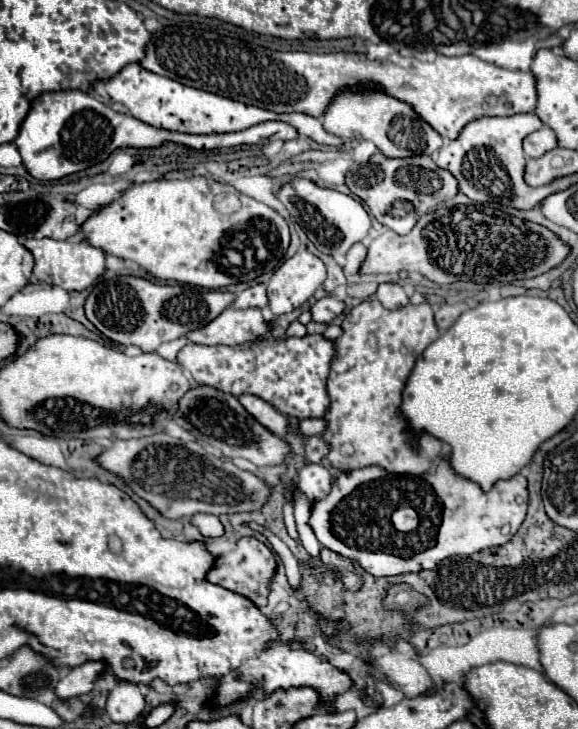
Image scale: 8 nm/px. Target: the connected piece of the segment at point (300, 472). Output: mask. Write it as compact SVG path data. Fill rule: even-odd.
M303 462L297 468L297 476L295 476L295 486L311 500L319 500L323 498L329 490L331 490L331 474L323 464L311 464L311 462Z

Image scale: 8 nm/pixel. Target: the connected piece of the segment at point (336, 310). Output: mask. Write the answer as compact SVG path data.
M325 296L325 298L317 300L317 302L311 306L311 320L313 320L313 322L325 322L325 324L329 324L329 322L335 320L343 310L345 310L343 302L335 300L333 296Z

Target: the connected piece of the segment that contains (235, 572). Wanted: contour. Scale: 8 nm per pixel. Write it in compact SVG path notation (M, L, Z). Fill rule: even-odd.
M241 538L237 542L237 548L215 556L213 568L207 572L207 580L213 584L219 584L231 592L237 592L241 596L245 596L247 600L253 600L253 604L257 604L257 608L267 606L269 602L269 594L271 594L271 580L277 574L277 558L273 554L271 548L267 548L263 542L259 542L257 538Z

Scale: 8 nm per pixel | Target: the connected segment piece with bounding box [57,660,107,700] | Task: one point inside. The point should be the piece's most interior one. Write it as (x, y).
(81, 679)

